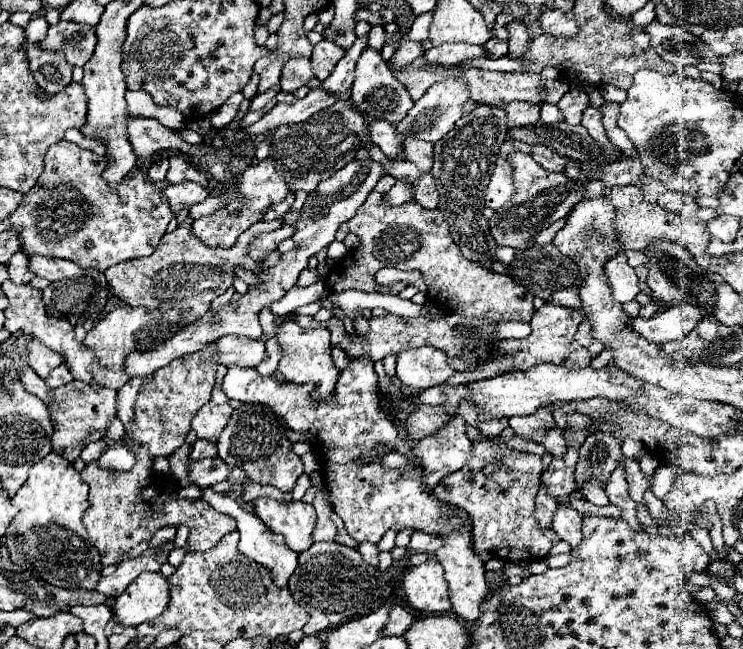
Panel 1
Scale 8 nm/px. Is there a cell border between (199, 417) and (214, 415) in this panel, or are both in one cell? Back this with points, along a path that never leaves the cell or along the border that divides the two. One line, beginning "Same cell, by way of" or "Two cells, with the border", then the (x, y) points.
Same cell, by way of (207, 417)

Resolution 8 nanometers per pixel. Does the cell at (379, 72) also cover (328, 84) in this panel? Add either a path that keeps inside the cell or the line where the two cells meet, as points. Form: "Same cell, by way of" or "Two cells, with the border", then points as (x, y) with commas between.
Two cells, with the border (351, 89), (352, 84), (355, 80), (356, 64), (358, 63), (358, 60), (360, 59), (362, 52), (367, 47), (369, 47)

